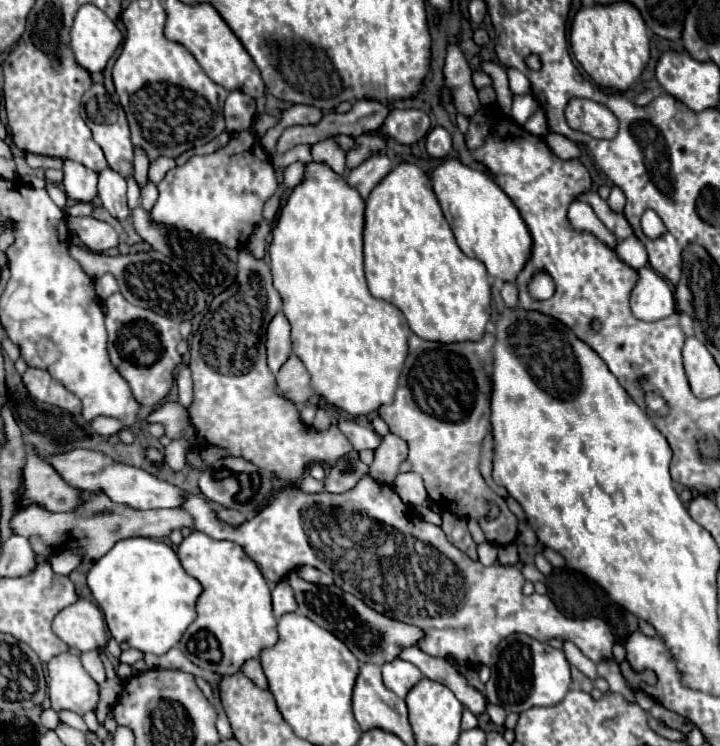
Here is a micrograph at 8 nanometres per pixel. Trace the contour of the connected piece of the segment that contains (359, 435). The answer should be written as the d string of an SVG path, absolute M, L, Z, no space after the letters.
M341 420L339 428L349 438L355 450L363 450L363 448L375 450L381 444L381 436L373 428L363 426L357 420Z

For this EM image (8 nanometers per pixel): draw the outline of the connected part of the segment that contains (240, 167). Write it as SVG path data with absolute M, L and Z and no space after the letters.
M251 132L231 136L229 144L209 156L193 156L185 166L177 166L167 172L159 182L159 198L151 208L151 216L157 224L187 230L191 234L215 240L227 248L243 248L253 226L263 218L263 204L275 194L277 178L269 156L263 152L259 140Z

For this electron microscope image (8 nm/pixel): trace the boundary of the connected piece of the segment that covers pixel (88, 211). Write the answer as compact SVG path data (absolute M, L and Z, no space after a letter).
M77 202L71 208L67 208L69 216L91 216L95 210L95 206L91 202Z

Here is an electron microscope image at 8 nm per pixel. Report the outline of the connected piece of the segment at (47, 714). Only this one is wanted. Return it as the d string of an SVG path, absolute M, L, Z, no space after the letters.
M45 708L45 710L41 710L39 720L41 720L41 724L43 724L45 728L53 730L53 728L57 726L57 722L59 722L59 716L57 716L57 712L55 712L53 708Z

